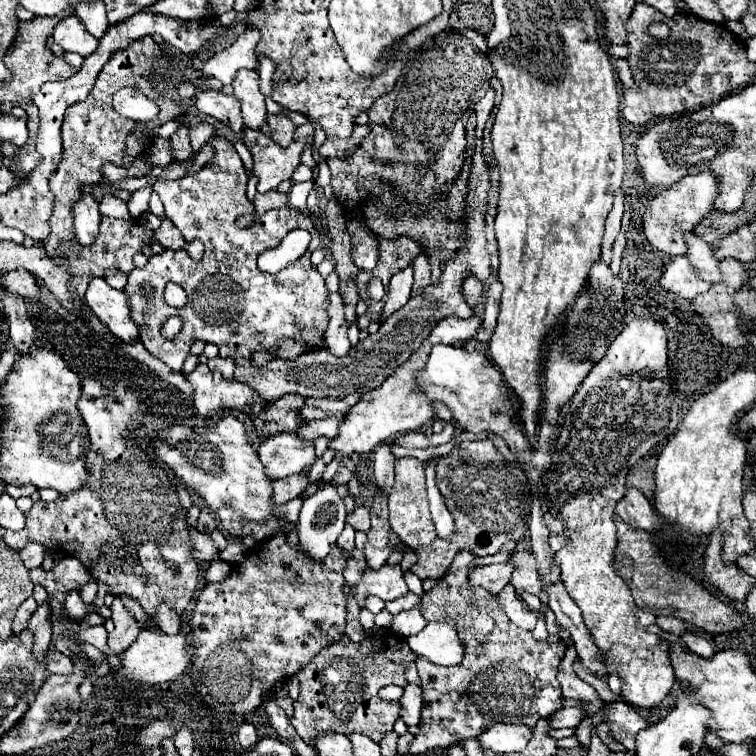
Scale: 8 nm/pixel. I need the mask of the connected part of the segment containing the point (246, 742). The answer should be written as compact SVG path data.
M247 722L239 726L237 738L239 738L239 744L241 744L243 748L253 748L253 746L257 744L257 740L259 740L255 726L253 726L253 724L247 724Z

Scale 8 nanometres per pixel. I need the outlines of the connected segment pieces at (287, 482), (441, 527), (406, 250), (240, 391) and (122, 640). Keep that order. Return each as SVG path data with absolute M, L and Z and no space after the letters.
M295 474L295 476L283 478L283 480L275 480L273 482L273 502L277 506L285 504L285 502L297 498L299 492L303 492L305 486L307 486L307 476L305 474Z
M431 458L425 462L425 474L427 474L427 494L429 494L429 504L431 504L431 514L433 522L437 528L437 536L449 538L453 532L453 516L447 510L437 486L435 486L435 468L437 468L437 458Z
M379 236L379 260L377 260L377 266L373 271L359 271L355 284L357 284L357 292L359 292L359 298L367 302L369 310L371 312L381 312L385 302L375 302L367 296L367 282L373 277L378 277L383 280L383 284L387 286L391 276L397 274L399 270L407 268L409 264L413 264L413 260L421 254L427 254L427 248L425 244L409 238L409 236L397 236L393 240L387 240L387 238L381 238Z
M197 364L193 372L185 374L185 378L193 386L193 404L201 416L221 408L245 414L259 414L263 410L263 400L249 386L227 382L225 378L219 384L213 384L213 374L207 364Z
M121 598L113 600L111 610L113 610L111 620L115 622L115 630L107 638L107 646L113 654L119 654L131 646L131 642L137 638L137 634L143 630L143 626L125 610Z

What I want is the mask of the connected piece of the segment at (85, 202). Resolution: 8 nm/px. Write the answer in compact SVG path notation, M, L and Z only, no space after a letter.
M83 196L81 202L75 204L73 208L73 216L75 216L75 230L77 230L77 242L83 246L89 246L91 242L95 242L97 232L99 232L99 224L101 224L101 216L97 210L97 202L93 196Z

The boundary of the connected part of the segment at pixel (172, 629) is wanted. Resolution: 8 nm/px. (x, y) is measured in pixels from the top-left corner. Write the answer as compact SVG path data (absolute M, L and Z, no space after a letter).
M161 604L157 608L157 616L153 616L153 620L157 622L157 626L165 632L165 634L177 634L179 626L181 626L181 618L177 618L177 614L173 610L169 610L169 606Z

